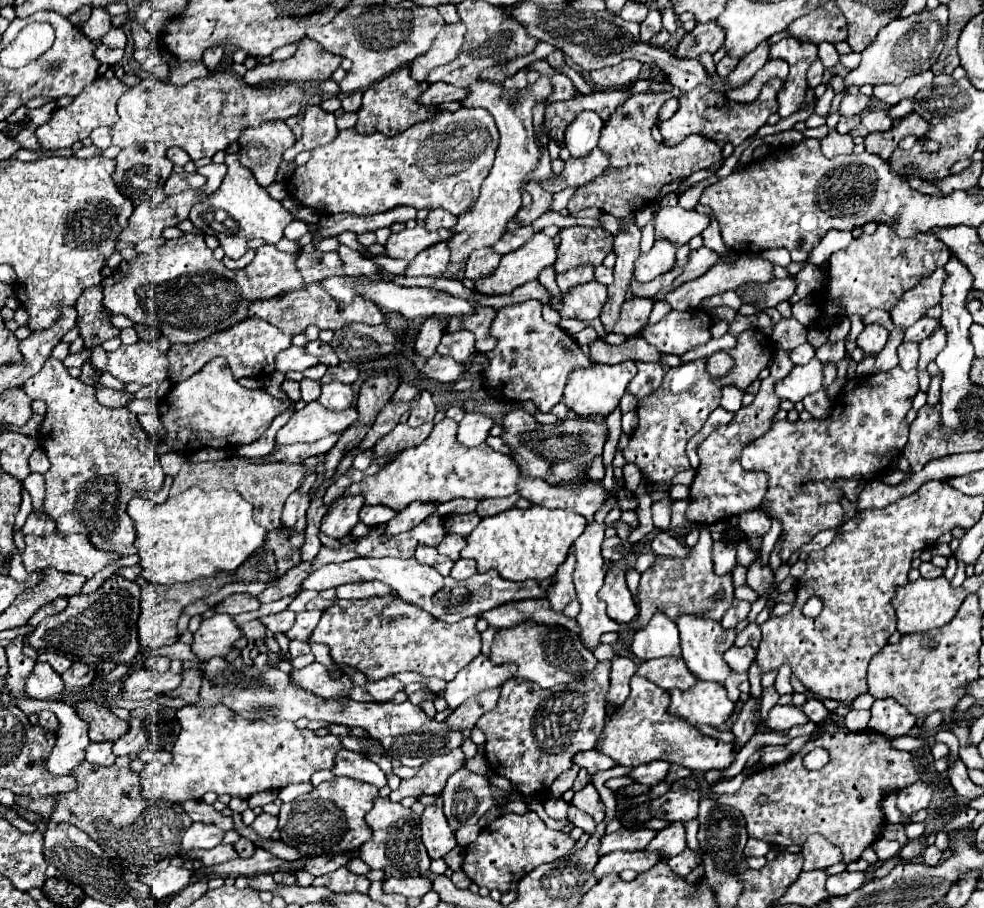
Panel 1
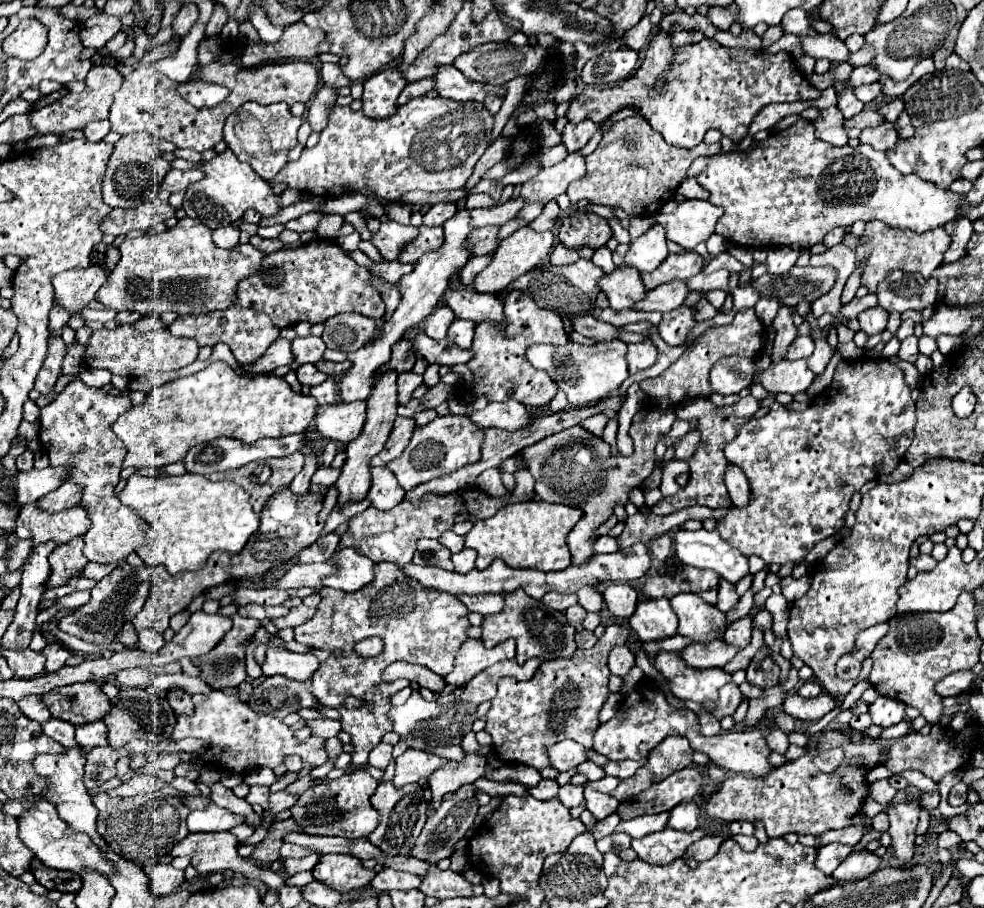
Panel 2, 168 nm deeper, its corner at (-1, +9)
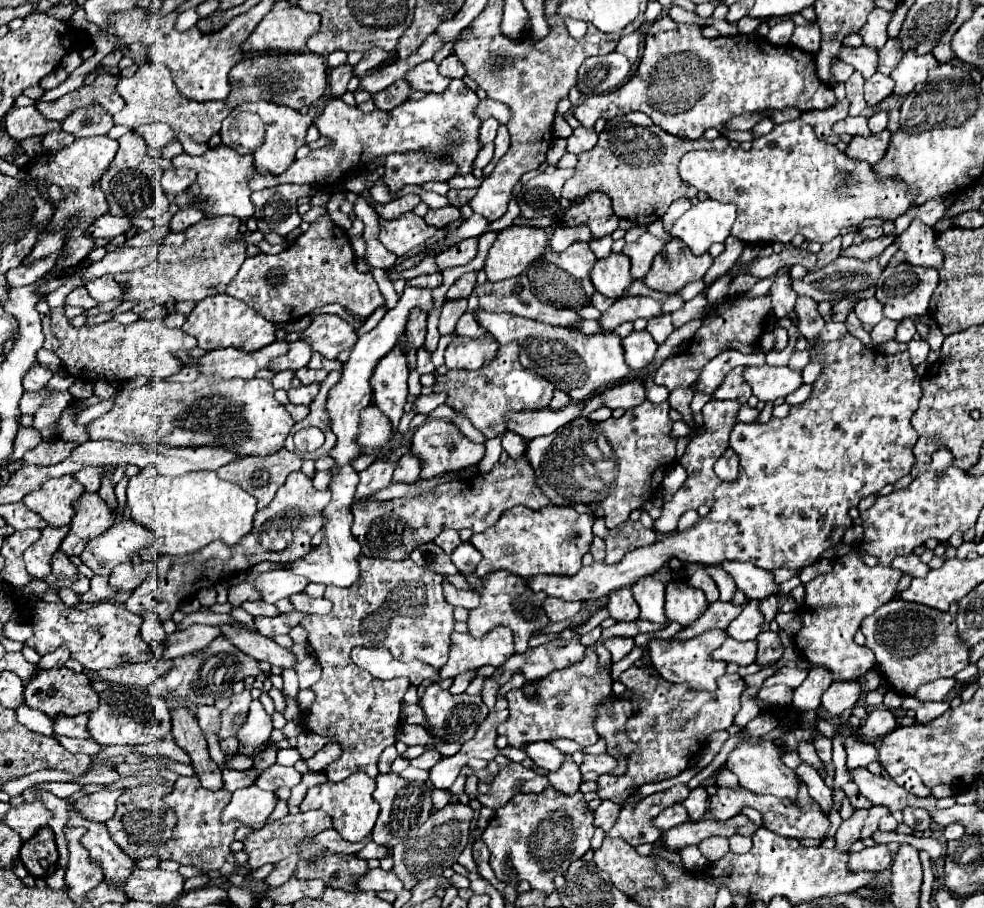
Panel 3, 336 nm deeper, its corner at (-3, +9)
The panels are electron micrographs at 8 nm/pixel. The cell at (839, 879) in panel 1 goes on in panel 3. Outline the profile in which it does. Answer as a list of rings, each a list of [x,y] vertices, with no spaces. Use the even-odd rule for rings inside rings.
[[[886,845],[866,847],[860,853],[850,853],[850,859],[848,859],[848,869],[852,873],[858,873],[858,871],[878,873],[888,869],[890,865],[892,865],[892,855]]]

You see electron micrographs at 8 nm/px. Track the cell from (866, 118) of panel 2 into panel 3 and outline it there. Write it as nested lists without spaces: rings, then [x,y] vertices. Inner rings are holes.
[[[858,115],[858,117],[846,117],[846,119],[838,121],[834,125],[834,133],[838,133],[838,135],[850,133],[850,135],[864,135],[864,137],[872,135],[872,131],[868,127],[868,119],[862,117],[862,115]]]

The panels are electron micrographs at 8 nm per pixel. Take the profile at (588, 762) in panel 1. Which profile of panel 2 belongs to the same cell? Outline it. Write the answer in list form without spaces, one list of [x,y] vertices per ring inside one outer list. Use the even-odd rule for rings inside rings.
[[[560,741],[548,749],[548,759],[554,769],[568,771],[586,761],[586,751],[588,749],[576,741]]]

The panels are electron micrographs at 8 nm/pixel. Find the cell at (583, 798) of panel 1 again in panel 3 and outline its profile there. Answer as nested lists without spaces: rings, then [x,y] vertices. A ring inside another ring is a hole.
[[[602,799],[602,803],[598,805],[598,809],[594,811],[594,825],[602,825],[604,831],[608,831],[616,819],[620,815],[620,805],[614,803],[614,801],[608,801],[608,799]]]

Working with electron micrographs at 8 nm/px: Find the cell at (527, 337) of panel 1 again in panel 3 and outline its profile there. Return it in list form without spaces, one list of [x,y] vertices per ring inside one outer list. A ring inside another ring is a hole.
[[[508,343],[502,345],[496,359],[486,363],[478,371],[466,371],[466,369],[456,369],[448,371],[446,375],[436,375],[434,391],[444,391],[448,393],[446,403],[468,417],[472,425],[486,437],[492,439],[500,435],[504,427],[504,413],[514,409],[514,411],[526,411],[526,409],[546,409],[552,401],[554,385],[534,373],[534,369],[526,369],[518,361],[520,347],[518,343]]]

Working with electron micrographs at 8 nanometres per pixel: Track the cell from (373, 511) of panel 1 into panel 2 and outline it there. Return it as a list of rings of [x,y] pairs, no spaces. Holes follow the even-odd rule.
[[[371,467],[372,487],[368,499],[376,509],[392,509],[404,499],[404,489],[400,489],[394,473],[388,467]]]

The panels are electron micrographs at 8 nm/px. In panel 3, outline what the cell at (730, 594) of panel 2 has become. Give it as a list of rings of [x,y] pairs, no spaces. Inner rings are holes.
[[[706,569],[706,571],[710,573],[710,577],[716,581],[718,589],[720,589],[720,601],[732,601],[734,593],[736,593],[734,579],[724,569]]]

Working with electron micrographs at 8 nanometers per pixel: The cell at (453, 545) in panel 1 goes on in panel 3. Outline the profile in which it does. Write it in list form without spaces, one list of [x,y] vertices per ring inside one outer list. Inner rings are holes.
[[[444,529],[444,531],[434,539],[434,543],[436,543],[438,547],[442,547],[442,549],[450,555],[462,541],[460,541],[460,537],[458,537],[458,531],[454,531],[454,529]]]

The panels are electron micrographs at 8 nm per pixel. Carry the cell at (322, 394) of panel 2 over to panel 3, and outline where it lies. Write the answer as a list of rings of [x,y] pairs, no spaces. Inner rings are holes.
[[[314,383],[314,385],[302,385],[302,387],[296,387],[296,389],[290,389],[288,391],[288,399],[292,403],[304,403],[304,405],[310,405],[314,401],[314,397],[318,395],[320,391],[320,383]]]

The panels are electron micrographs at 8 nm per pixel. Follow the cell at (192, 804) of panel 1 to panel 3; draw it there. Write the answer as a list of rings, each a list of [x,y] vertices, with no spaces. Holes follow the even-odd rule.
[[[110,789],[110,791],[100,791],[86,795],[76,801],[78,809],[82,811],[84,817],[90,817],[94,821],[108,821],[114,815],[114,805],[116,799],[124,793],[124,789]]]

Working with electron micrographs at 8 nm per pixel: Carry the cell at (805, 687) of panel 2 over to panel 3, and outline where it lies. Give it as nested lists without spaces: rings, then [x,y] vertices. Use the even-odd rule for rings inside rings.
[[[812,667],[808,671],[806,681],[800,687],[796,687],[796,693],[794,693],[794,699],[792,699],[792,709],[796,713],[816,709],[820,705],[822,693],[826,691],[826,687],[830,687],[832,681],[834,681],[834,677],[828,673],[828,669]]]

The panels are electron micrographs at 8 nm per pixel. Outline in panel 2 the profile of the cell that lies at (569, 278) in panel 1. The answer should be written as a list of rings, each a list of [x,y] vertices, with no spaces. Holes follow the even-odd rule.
[[[558,243],[554,245],[550,253],[550,263],[552,265],[570,265],[570,263],[576,263],[578,259],[590,259],[592,253],[594,253],[592,249],[568,249],[566,245]]]

